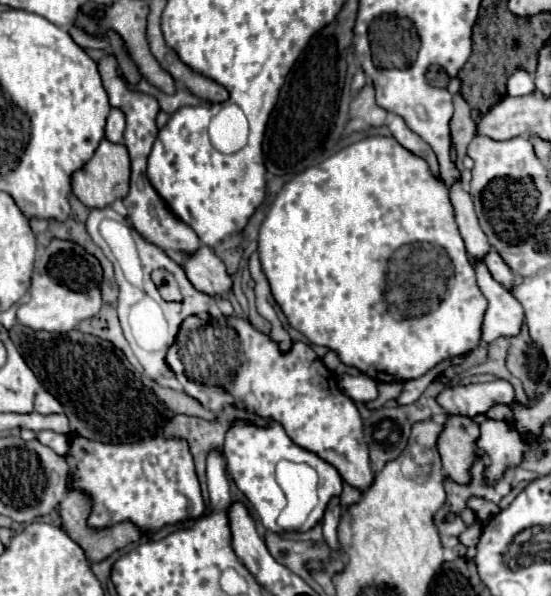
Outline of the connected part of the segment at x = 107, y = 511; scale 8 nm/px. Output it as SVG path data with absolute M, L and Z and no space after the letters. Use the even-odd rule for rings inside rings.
M71 433L65 461L69 465L69 489L75 487L89 499L89 527L103 529L131 521L151 535L165 525L199 519L207 511L185 439L157 435L135 443L101 443Z

